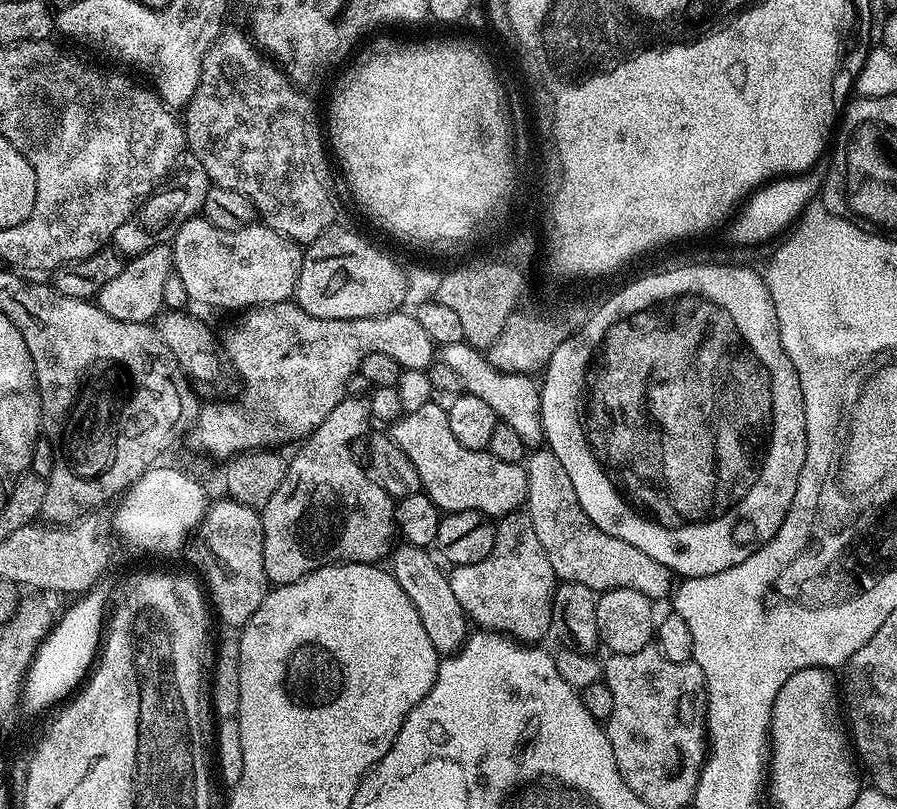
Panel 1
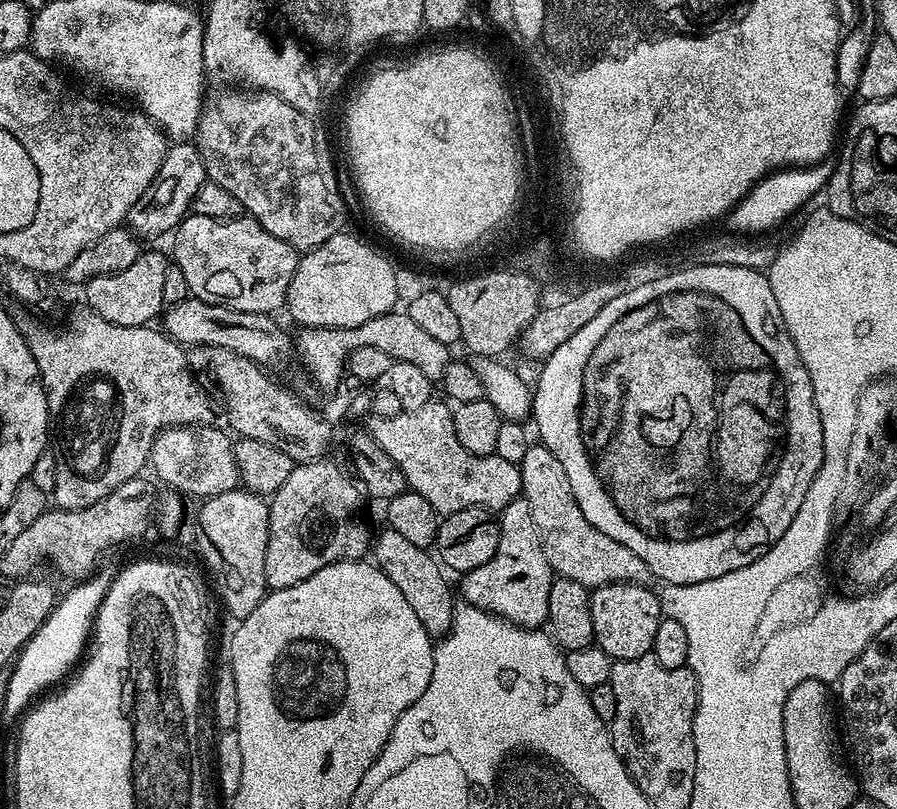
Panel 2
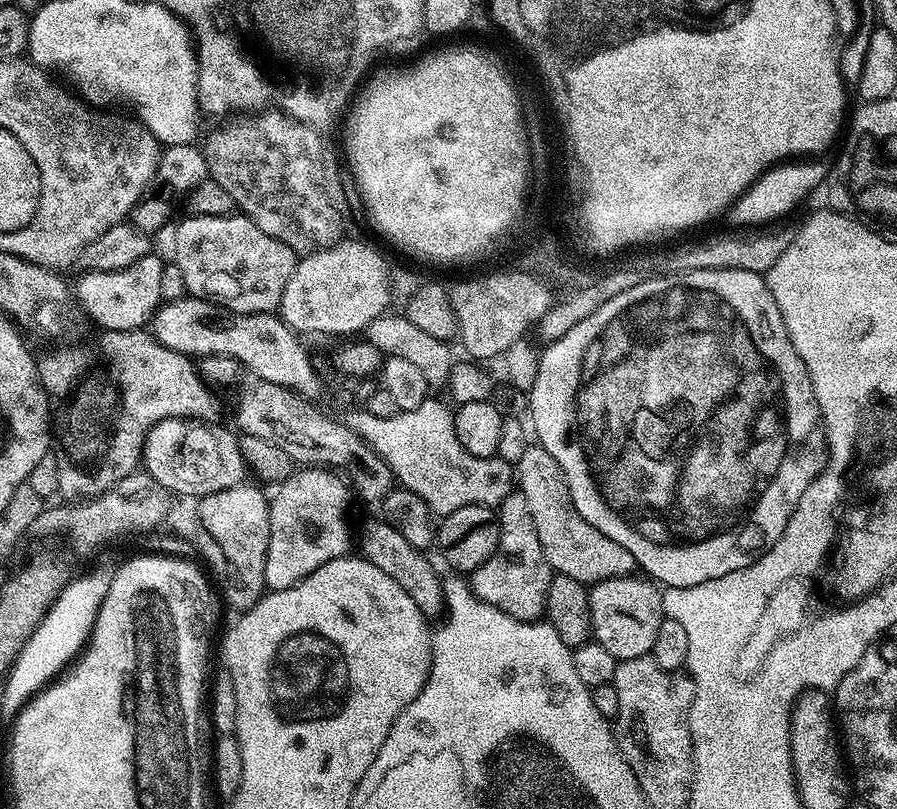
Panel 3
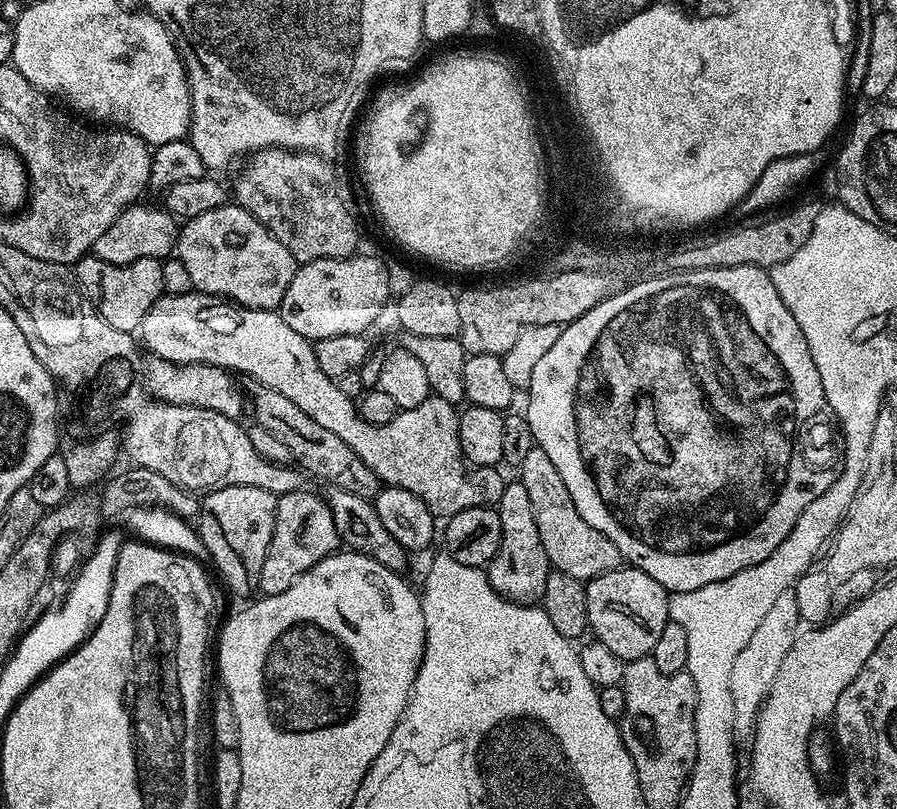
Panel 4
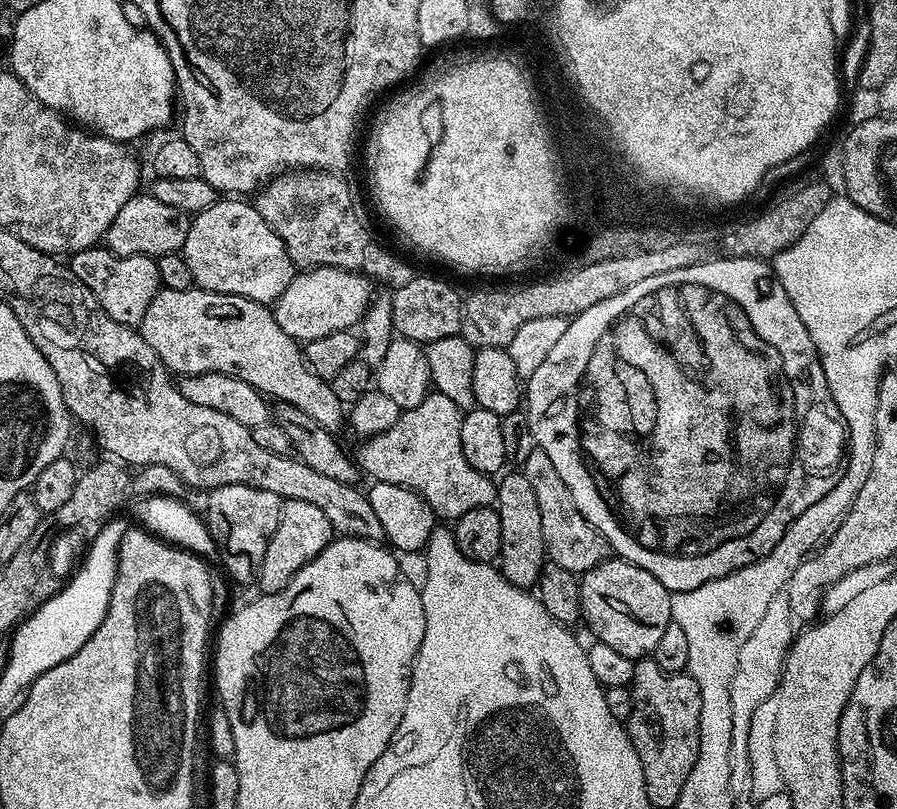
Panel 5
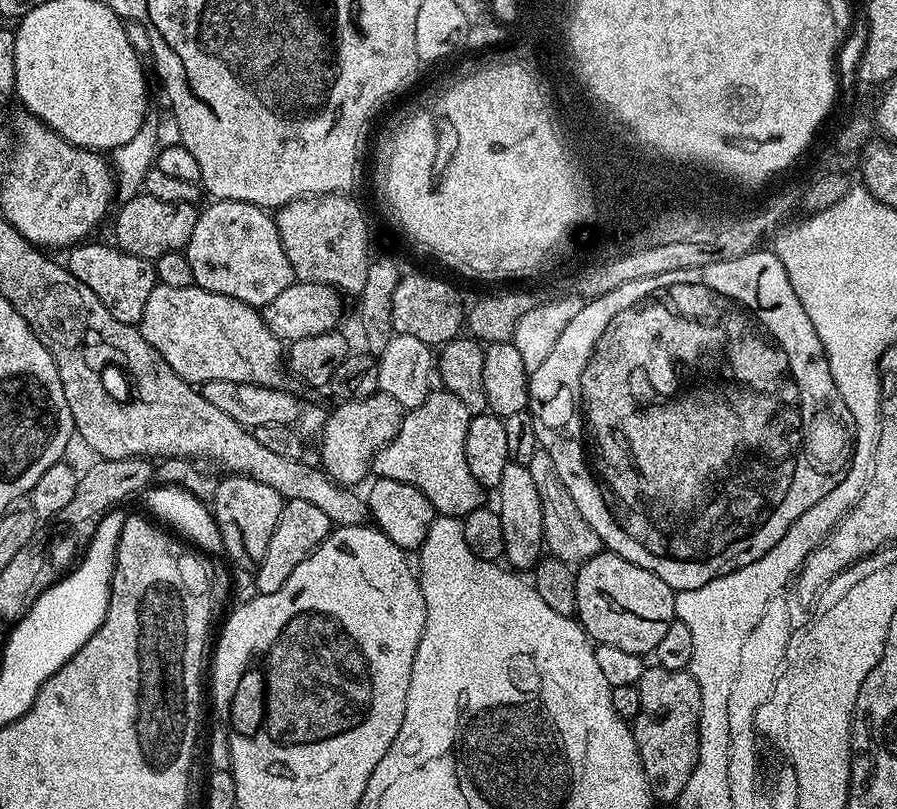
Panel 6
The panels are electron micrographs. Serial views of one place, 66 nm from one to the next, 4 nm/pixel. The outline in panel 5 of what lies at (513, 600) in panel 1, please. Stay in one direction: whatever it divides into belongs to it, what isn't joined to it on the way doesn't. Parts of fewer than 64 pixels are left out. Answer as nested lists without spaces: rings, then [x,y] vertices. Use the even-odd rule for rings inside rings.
[[[512,470],[509,476],[501,475],[496,490],[495,510],[502,522],[502,546],[498,557],[500,573],[514,586],[535,589],[540,582],[540,571],[546,563],[542,518],[538,514],[538,501],[530,481],[523,471]]]

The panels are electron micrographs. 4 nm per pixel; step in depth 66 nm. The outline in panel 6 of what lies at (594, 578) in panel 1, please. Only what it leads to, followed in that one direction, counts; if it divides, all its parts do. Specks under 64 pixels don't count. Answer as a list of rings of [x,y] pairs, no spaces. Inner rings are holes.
[[[538,450],[528,463],[534,483],[538,485],[538,498],[542,498],[542,530],[544,531],[544,547],[551,555],[562,562],[573,566],[586,563],[602,551],[598,534],[594,534],[594,526],[582,518],[582,510],[570,498],[570,490],[566,490],[566,482],[558,478],[558,469],[554,467],[554,458],[543,450]]]

